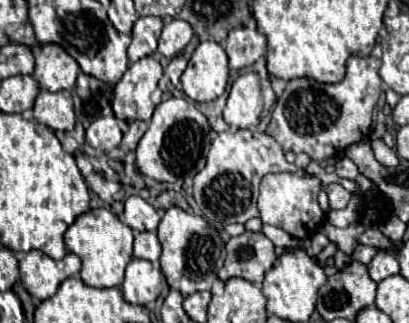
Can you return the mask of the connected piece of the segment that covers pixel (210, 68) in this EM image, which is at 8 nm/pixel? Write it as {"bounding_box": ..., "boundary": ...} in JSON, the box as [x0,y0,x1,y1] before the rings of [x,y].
{"bounding_box":[182,41,228,103],"boundary":[[[202,41],[182,75],[184,93],[198,103],[218,99],[228,85],[228,57],[220,43]]]}

